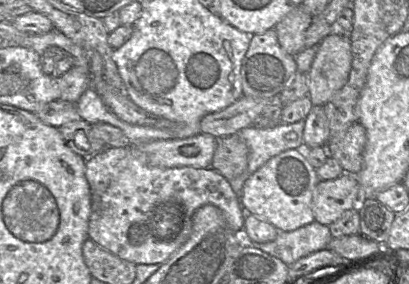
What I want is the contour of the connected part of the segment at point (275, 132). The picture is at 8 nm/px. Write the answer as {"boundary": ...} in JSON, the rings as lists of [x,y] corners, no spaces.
{"boundary":[[[301,120],[292,124],[277,123],[272,127],[252,126],[236,133],[249,148],[247,170],[240,176],[229,180],[239,199],[248,177],[270,158],[290,149],[304,150],[304,128],[305,120]]]}

